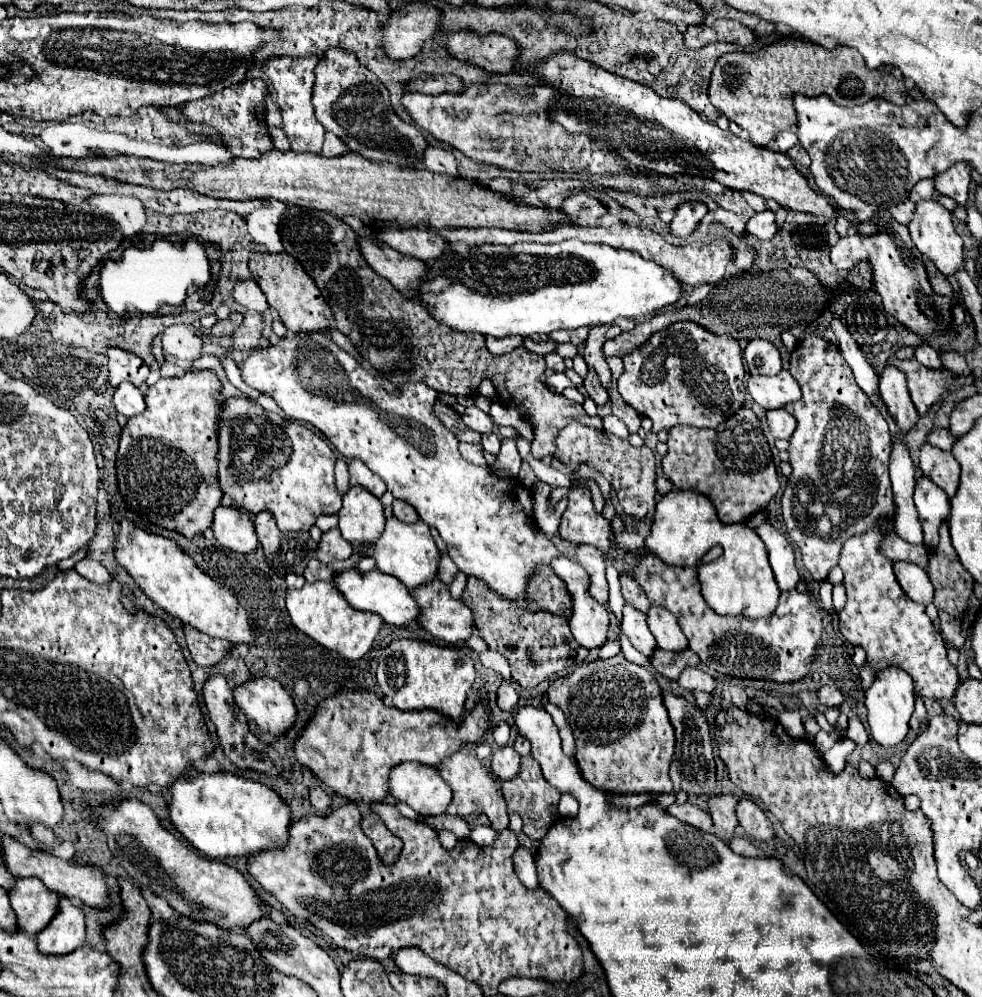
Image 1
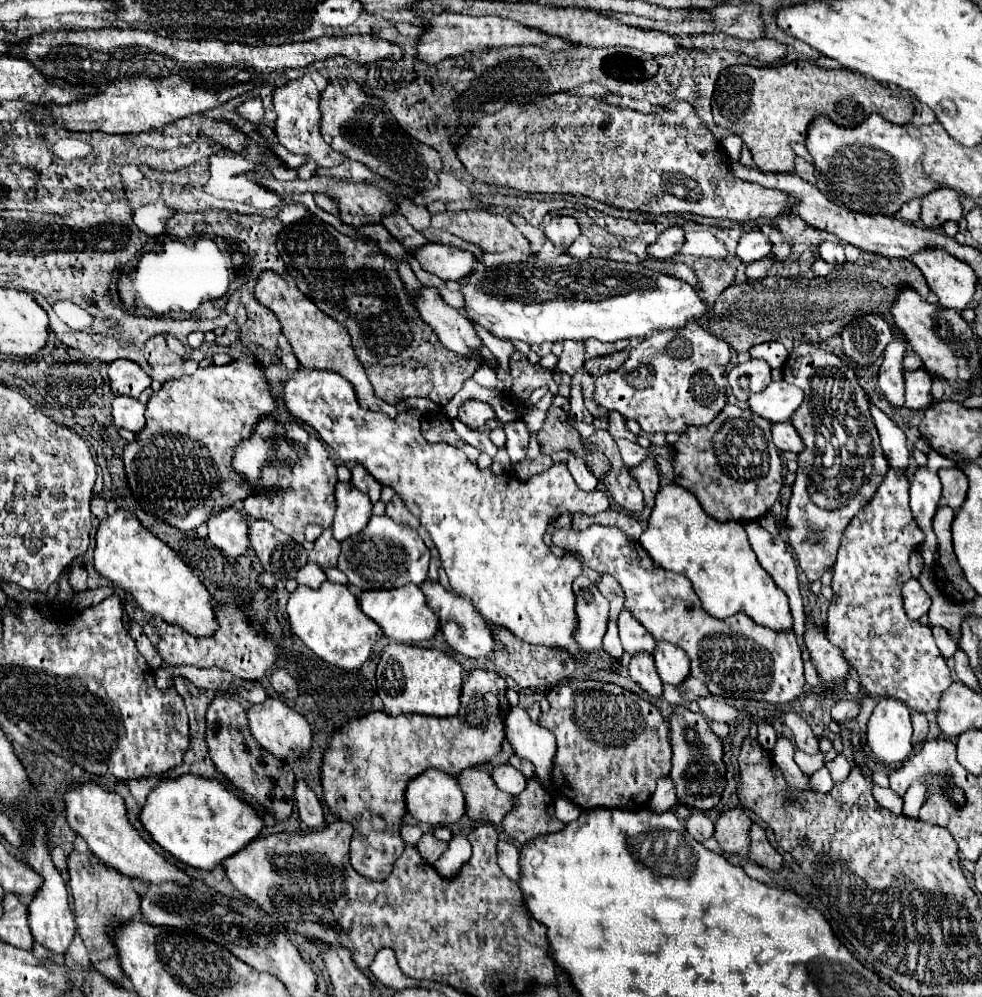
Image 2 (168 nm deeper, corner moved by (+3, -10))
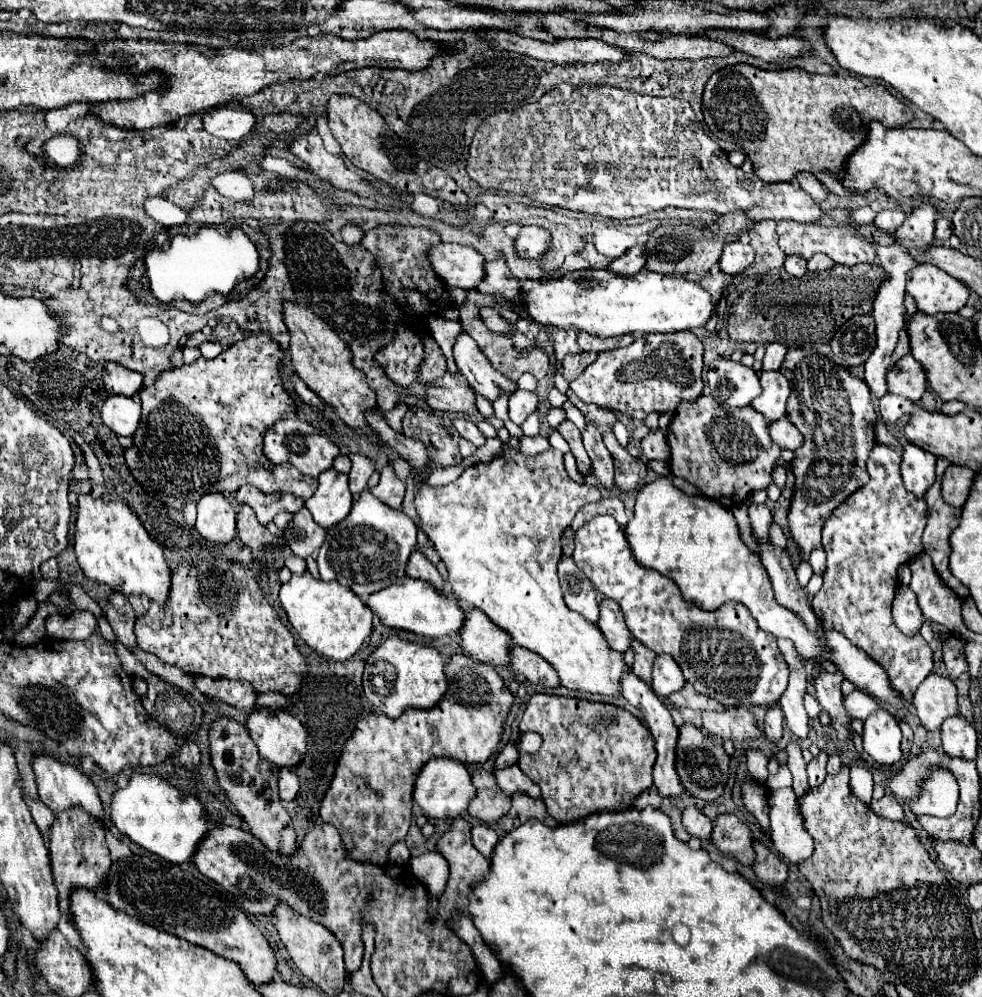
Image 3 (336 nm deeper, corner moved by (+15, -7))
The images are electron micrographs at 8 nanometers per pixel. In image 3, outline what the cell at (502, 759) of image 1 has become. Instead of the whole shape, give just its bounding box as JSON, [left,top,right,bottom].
[494,765,540,799]

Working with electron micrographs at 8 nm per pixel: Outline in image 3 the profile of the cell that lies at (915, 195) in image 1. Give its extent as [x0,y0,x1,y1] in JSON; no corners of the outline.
[876,209,906,231]

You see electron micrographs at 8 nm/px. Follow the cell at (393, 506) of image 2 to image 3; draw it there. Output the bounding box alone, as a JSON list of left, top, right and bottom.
[370,467,406,509]

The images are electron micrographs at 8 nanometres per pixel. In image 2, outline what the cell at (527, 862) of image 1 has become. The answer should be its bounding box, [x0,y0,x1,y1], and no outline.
[498,840,520,882]

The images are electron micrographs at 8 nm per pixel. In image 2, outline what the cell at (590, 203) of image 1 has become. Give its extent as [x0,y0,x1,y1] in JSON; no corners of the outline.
[544,216,580,250]

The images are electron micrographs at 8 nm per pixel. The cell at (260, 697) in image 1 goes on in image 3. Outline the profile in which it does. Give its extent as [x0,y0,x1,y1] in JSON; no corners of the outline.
[246,707,308,767]

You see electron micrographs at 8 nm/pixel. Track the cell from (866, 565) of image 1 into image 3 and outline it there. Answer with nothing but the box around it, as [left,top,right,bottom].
[812,443,934,695]

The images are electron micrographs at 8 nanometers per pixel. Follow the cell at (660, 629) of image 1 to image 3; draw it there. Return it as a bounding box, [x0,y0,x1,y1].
[652,655,684,697]

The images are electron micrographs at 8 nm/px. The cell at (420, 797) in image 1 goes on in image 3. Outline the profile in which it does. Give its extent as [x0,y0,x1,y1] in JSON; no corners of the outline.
[412,757,474,819]

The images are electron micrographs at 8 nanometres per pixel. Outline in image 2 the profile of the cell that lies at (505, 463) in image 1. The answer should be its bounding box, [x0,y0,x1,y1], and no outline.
[504,420,530,464]

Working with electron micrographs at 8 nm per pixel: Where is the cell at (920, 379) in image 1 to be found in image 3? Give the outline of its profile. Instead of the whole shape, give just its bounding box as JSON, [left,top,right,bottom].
[888,355,926,401]

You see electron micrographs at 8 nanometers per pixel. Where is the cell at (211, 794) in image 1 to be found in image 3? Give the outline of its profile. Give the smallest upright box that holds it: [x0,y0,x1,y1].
[110,773,208,863]

